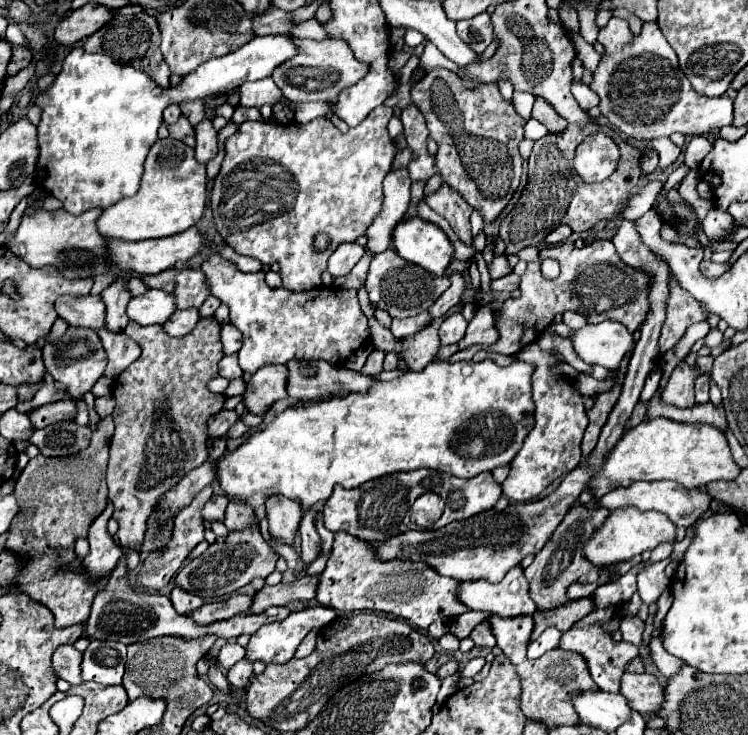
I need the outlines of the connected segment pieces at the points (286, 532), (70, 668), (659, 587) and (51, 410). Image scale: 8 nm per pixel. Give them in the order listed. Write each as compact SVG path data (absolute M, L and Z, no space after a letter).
M271 496L267 498L267 520L269 520L269 532L273 536L283 538L287 544L293 544L293 536L299 528L303 512L297 502L291 502L291 498L283 496Z
M63 644L53 654L53 670L59 678L67 680L71 686L81 684L81 652L71 644Z
M669 560L651 564L643 572L639 572L639 576L637 576L637 592L647 606L657 602L657 598L669 588L669 578L665 576L667 564L669 564Z
M73 400L51 402L51 404L29 410L27 416L29 416L33 428L45 428L45 426L61 422L61 420L73 420L75 418L75 402Z

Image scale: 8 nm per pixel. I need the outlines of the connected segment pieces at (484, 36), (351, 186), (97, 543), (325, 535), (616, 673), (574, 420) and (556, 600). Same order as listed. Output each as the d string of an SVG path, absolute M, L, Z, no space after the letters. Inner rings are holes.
M477 14L469 20L457 22L457 34L469 44L477 54L481 54L493 42L493 26L489 14Z
M387 106L375 108L359 126L341 134L329 118L315 118L307 124L267 124L261 120L247 120L239 124L237 132L225 140L225 160L221 172L213 184L213 220L225 242L243 256L257 258L261 264L281 264L283 288L303 292L319 288L321 274L327 270L327 258L341 242L355 242L367 232L379 208L383 208L381 182L387 176L395 144L387 134L387 122L393 110ZM317 234L331 238L325 250L315 250L313 242Z
M107 502L103 514L99 514L89 526L89 554L83 558L83 568L91 578L101 578L111 572L121 560L121 546L113 542L113 536L107 532L107 522L113 516L113 506Z
M319 512L319 516L317 516L317 522L315 522L315 526L317 526L317 532L319 532L319 536L321 536L321 554L319 556L323 556L323 554L327 554L327 552L331 552L331 544L333 544L333 534L323 526L323 516L321 516L321 512Z
M599 624L567 630L567 632L563 634L563 638L561 638L559 648L579 652L579 654L587 660L589 672L591 672L595 684L597 684L603 692L615 692L615 694L619 694L619 680L621 680L621 676L623 676L623 672L625 672L627 662L637 656L637 646L627 644L627 642L615 642L603 628L599 628Z
M529 344L521 352L517 352L517 360L523 360L535 368L531 386L533 386L533 402L535 402L537 410L535 410L535 428L527 434L523 448L517 452L517 456L511 462L511 472L509 472L507 480L503 482L503 494L511 500L517 500L517 502L529 502L531 498L539 496L549 484L553 484L557 478L565 476L567 472L571 472L579 464L579 460L581 460L579 444L581 444L583 432L589 424L589 418L587 418L587 412L583 408L583 396L577 392L575 384L567 382L563 374L555 372L555 364L557 364L555 354L543 352L537 344Z
M573 506L563 522L555 528L551 542L545 544L545 548L535 556L535 560L525 568L525 576L531 584L531 598L537 604L539 610L555 610L555 606L563 606L567 602L571 602L567 598L567 588L573 582L595 582L595 578L599 574L603 574L603 570L609 570L609 566L595 566L591 562L587 562L587 558L583 558L583 546L587 544L587 540L591 538L591 534L595 534L595 530L599 526L603 526L605 518L607 518L607 510L605 508L595 508L595 506Z

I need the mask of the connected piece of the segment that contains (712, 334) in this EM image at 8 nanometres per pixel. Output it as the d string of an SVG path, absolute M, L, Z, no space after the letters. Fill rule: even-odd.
M711 328L709 330L709 334L703 338L703 342L705 342L705 346L707 348L717 348L717 346L721 346L723 344L723 332L719 332L717 328Z

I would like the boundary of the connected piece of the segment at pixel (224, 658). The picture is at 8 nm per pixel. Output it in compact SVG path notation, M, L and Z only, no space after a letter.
M227 642L223 645L219 651L217 661L226 670L229 670L231 666L236 664L239 660L245 657L246 651L243 647L237 643Z

